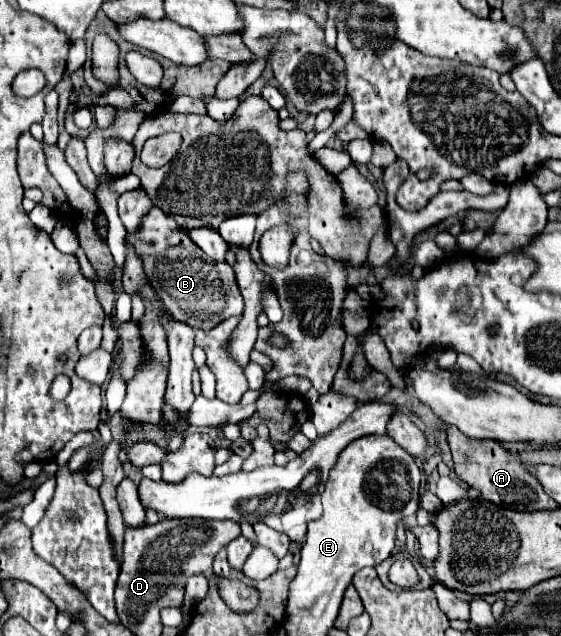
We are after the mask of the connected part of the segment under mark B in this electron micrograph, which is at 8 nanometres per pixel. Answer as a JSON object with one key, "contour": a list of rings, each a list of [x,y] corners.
{"contour":[[[151,208],[141,220],[137,232],[127,232],[125,242],[133,246],[135,254],[141,258],[149,286],[177,322],[189,324],[191,328],[211,330],[223,320],[243,314],[243,300],[241,292],[237,292],[233,268],[227,262],[209,260],[209,256],[189,240],[175,220],[159,208]]]}

